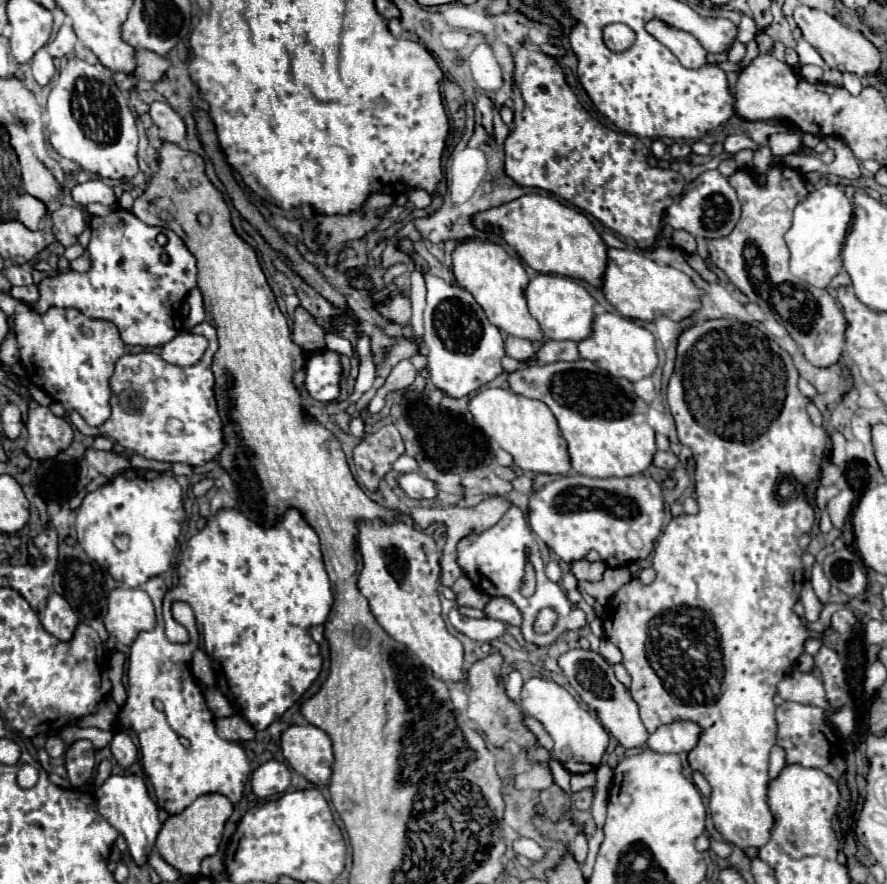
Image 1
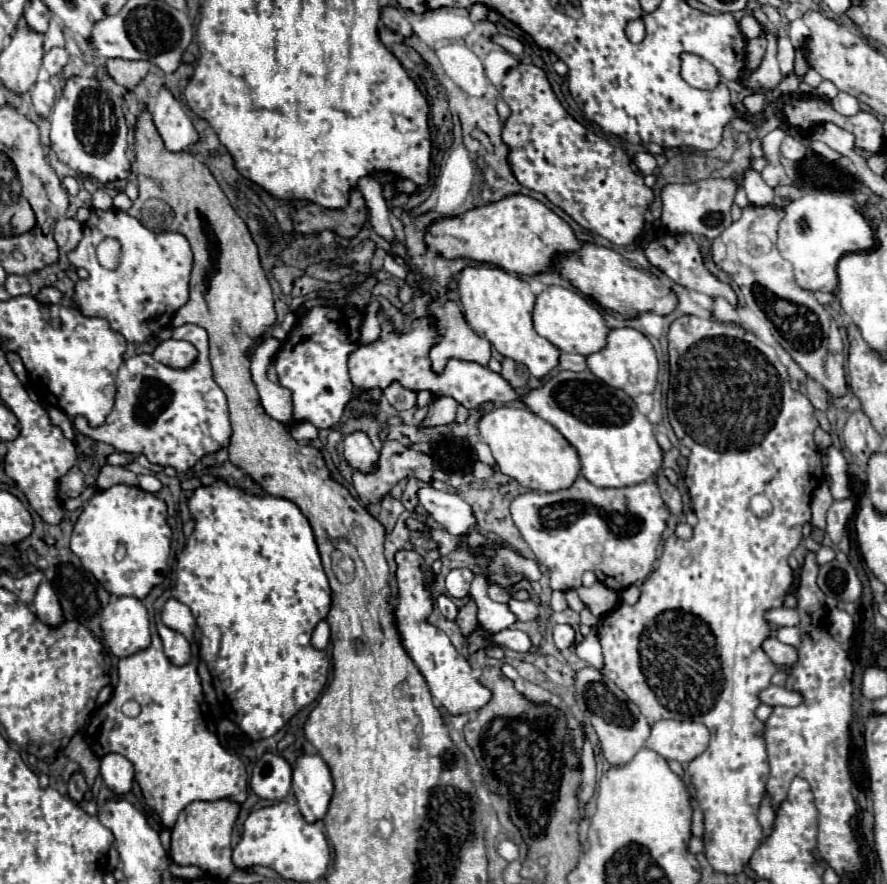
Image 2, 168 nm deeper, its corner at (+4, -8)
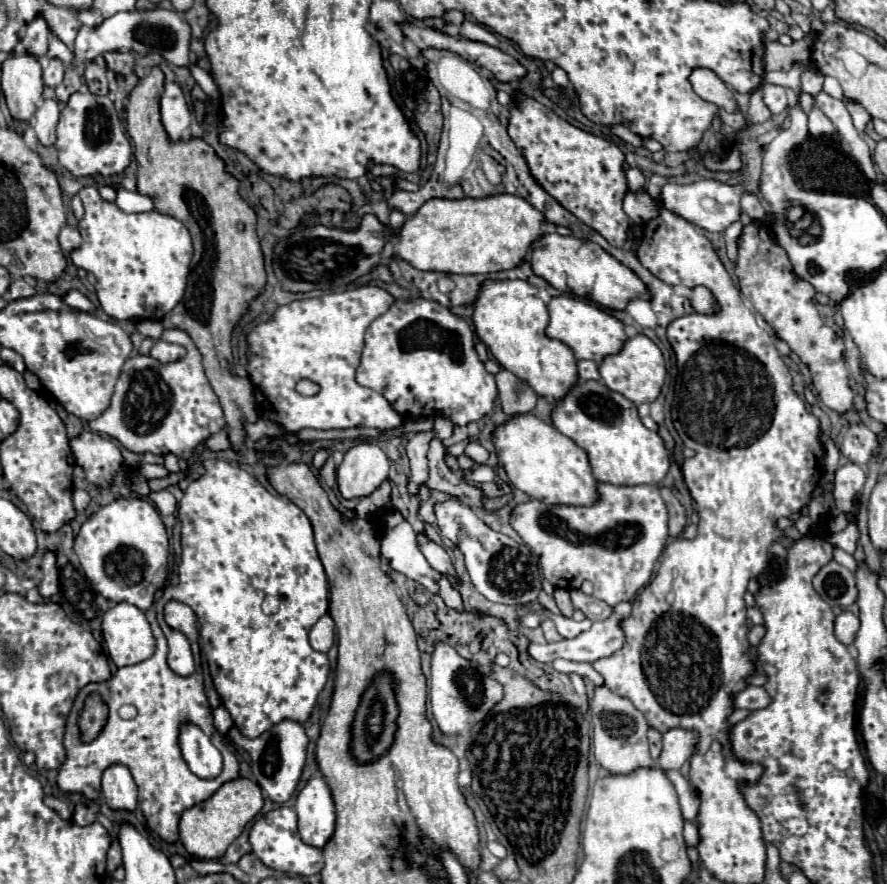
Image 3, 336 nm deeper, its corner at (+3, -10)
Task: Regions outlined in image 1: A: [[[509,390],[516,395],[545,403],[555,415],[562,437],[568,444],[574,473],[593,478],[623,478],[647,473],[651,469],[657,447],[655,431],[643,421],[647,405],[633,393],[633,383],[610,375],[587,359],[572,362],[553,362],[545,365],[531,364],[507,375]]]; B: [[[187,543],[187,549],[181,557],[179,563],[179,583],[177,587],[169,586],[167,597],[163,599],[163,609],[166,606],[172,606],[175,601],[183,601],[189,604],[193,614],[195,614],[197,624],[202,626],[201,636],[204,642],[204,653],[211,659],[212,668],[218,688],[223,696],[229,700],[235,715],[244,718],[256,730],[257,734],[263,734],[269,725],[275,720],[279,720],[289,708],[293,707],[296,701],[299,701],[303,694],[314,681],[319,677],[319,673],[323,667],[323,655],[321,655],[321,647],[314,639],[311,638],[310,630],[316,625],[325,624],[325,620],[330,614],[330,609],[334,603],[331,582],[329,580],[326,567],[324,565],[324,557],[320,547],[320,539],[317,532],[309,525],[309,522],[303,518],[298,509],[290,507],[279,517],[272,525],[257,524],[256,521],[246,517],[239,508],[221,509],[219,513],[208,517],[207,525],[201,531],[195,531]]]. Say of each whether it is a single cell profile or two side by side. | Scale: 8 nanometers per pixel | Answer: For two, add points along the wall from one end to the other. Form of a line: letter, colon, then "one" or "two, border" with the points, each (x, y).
A: one
B: one

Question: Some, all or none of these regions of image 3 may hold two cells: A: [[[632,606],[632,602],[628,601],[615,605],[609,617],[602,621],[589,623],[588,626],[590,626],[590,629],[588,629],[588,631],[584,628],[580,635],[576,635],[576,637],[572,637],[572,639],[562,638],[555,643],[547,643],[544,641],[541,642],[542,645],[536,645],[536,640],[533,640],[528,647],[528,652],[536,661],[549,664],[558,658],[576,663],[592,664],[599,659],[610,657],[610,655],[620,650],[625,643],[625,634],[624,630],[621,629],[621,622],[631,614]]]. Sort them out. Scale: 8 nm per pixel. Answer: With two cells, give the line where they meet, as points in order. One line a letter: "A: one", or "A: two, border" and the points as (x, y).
A: one

